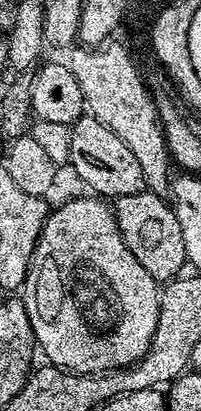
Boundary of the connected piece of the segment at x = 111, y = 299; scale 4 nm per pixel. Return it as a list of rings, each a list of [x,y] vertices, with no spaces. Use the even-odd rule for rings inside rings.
[[[87,196],[88,198],[72,198],[65,206],[60,206],[51,211],[49,218],[45,222],[45,230],[41,234],[40,241],[37,243],[34,255],[35,267],[34,282],[36,278],[36,299],[30,302],[28,306],[28,318],[32,322],[32,331],[36,334],[37,347],[42,351],[49,363],[53,366],[60,367],[61,370],[75,370],[78,374],[99,374],[101,372],[113,372],[122,370],[129,366],[135,366],[147,354],[152,347],[152,337],[158,328],[158,312],[160,311],[161,287],[150,276],[150,272],[146,272],[146,268],[142,268],[142,264],[138,264],[138,260],[134,260],[134,252],[130,252],[130,248],[124,243],[124,237],[120,234],[120,224],[116,221],[113,207],[109,205],[103,197]]]

